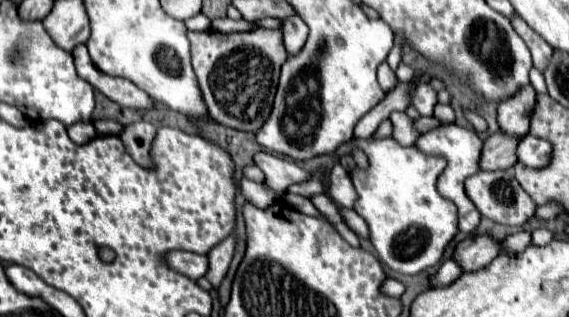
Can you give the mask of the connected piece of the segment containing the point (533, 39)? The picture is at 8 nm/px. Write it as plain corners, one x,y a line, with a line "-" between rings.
513,16
513,18
511,18
511,24
513,24
515,32
517,32
517,34
523,38
523,42
527,44
527,48
529,48
529,52
531,52
531,56
533,56
533,64
535,64
539,70
545,70
547,64
549,64
549,60
551,60
553,48
551,48
537,32
533,32
533,30
527,26
527,22
521,20
519,16

